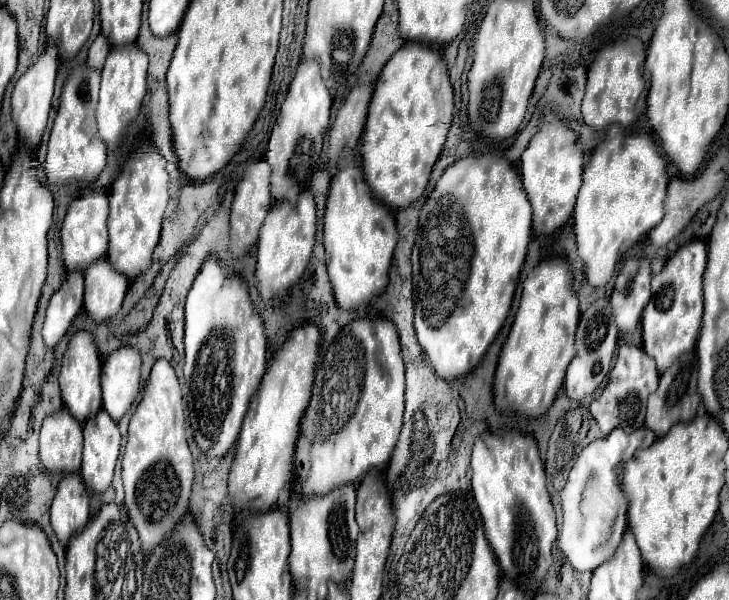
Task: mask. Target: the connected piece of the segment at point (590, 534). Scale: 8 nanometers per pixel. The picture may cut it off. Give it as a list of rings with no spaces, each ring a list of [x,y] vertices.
[[[618,427],[610,435],[592,441],[578,455],[578,461],[570,471],[564,491],[564,521],[558,535],[560,549],[576,571],[594,571],[616,553],[622,533],[626,531],[628,509],[628,501],[622,491],[622,463],[628,461],[636,449],[642,447],[644,437],[646,427],[640,427],[632,433],[626,433]]]

